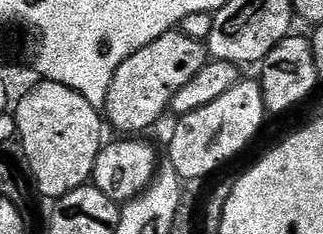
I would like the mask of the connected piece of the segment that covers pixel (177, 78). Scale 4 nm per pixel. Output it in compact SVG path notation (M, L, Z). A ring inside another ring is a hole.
M180 30L165 32L156 42L148 42L144 50L136 50L114 71L112 86L108 86L108 98L104 109L105 119L118 134L142 134L162 115L170 112L172 98L208 62L208 49L203 41L188 38Z

